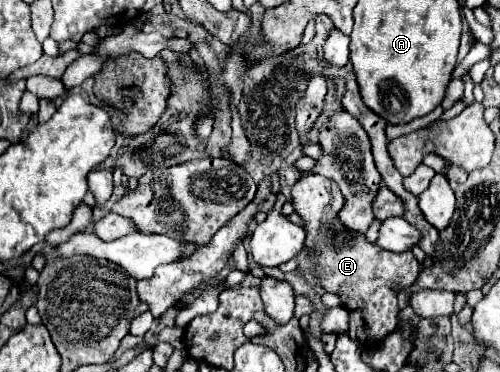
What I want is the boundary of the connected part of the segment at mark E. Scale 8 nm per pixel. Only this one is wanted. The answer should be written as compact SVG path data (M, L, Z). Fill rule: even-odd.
M301 176L299 182L293 186L291 196L295 212L305 220L305 246L313 250L315 262L321 266L319 276L323 288L327 292L339 292L347 310L363 310L369 338L375 344L381 342L397 328L399 322L399 306L397 296L393 292L393 284L405 288L417 280L421 270L417 258L411 252L385 252L377 244L369 242L363 234L355 234L343 228L337 218L337 212L345 204L343 194L339 192L339 186L333 184L333 180L327 180L325 176Z

